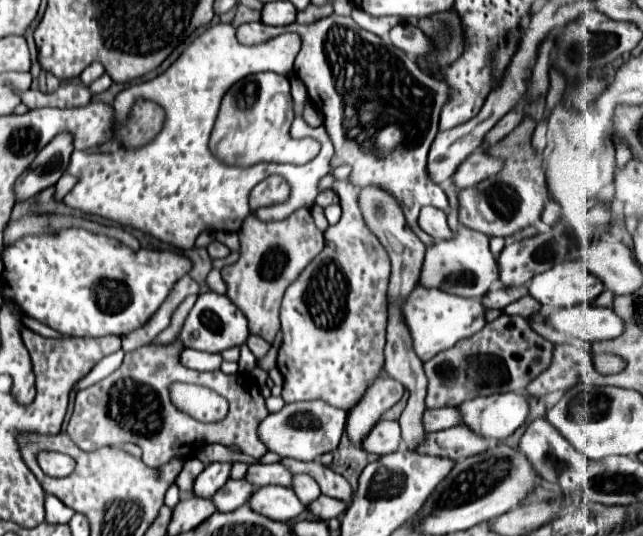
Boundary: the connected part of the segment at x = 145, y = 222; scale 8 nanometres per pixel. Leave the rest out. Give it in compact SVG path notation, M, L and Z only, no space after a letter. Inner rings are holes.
M214 25L210 29L206 29L200 37L196 37L184 51L182 55L158 77L154 77L152 81L146 83L138 83L132 85L124 91L120 91L116 95L118 99L118 119L122 119L124 115L130 113L132 107L132 99L136 97L144 97L144 99L152 99L158 105L164 107L166 111L166 121L164 121L164 129L158 133L158 137L148 143L146 147L140 147L136 151L124 151L122 147L114 145L114 143L105 143L101 147L97 147L86 151L74 151L70 165L66 169L66 173L78 177L80 183L76 183L72 187L72 191L64 197L64 203L80 209L84 213L96 213L102 215L106 219L114 219L122 225L130 225L136 227L144 233L154 235L156 239L170 243L178 249L192 249L196 237L200 235L200 231L204 231L206 227L212 227L214 231L238 231L244 217L251 213L248 207L248 197L250 191L254 189L254 185L258 185L260 181L264 181L270 175L284 175L288 185L290 185L290 197L284 203L285 205L277 205L280 211L267 210L260 208L254 214L262 221L283 220L294 213L300 207L312 207L314 199L320 193L320 181L332 173L332 157L334 157L334 145L330 141L330 137L326 137L326 129L322 127L310 127L304 117L302 117L302 107L294 109L294 121L290 127L290 135L294 139L304 139L304 137L312 137L320 143L320 153L306 165L278 165L278 163L256 163L250 167L234 167L234 165L226 165L222 163L210 149L208 149L208 139L210 139L210 131L220 107L220 101L224 97L224 93L230 89L232 83L240 81L242 77L250 75L250 73L258 73L258 71L276 71L280 75L292 75L292 63L294 57L300 51L300 37L296 33L284 33L278 35L274 39L268 39L264 43L256 43L256 45L244 45L238 41L236 37L236 29L232 25Z

